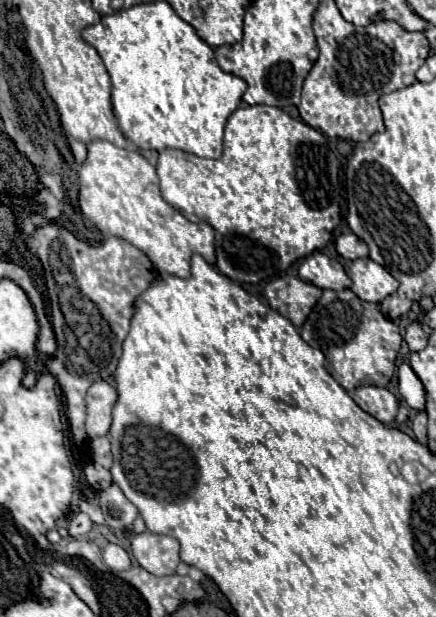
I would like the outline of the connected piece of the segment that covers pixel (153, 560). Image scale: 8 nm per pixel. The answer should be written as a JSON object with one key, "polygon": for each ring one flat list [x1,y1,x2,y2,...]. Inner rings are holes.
{"polygon":[[151,531,133,535,131,551,143,569,159,577,173,575,181,561,177,539,167,535,155,535]]}

